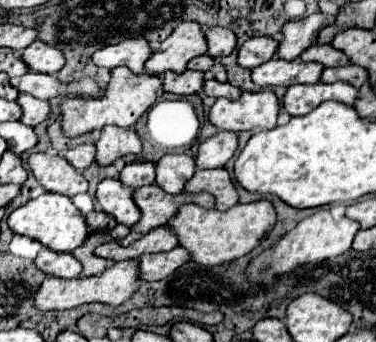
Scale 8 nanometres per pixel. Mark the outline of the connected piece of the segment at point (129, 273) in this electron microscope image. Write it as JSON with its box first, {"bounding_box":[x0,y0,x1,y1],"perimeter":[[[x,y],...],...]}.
{"bounding_box":[36,259,140,311],"perimeter":[[[130,259],[130,261],[120,261],[120,263],[112,263],[102,275],[92,275],[92,277],[84,277],[84,279],[70,279],[70,281],[62,281],[60,277],[48,277],[42,287],[36,293],[36,307],[42,311],[50,311],[50,309],[72,309],[84,303],[108,303],[108,305],[120,305],[124,301],[128,301],[136,289],[140,287],[138,281],[138,259]]]}

